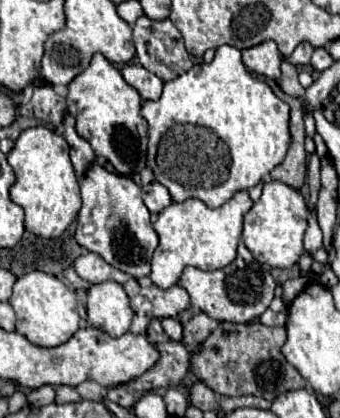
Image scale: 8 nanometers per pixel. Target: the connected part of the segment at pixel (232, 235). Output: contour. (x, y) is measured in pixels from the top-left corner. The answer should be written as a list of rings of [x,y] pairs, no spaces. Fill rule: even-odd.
[[[247,191],[235,193],[227,203],[217,209],[209,209],[199,199],[187,199],[183,203],[171,203],[165,207],[155,223],[153,229],[159,235],[159,245],[151,259],[151,281],[161,287],[173,287],[185,267],[197,267],[205,271],[215,271],[227,267],[237,257],[237,243],[243,231],[243,215],[251,209],[253,201]]]

